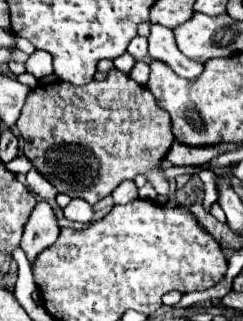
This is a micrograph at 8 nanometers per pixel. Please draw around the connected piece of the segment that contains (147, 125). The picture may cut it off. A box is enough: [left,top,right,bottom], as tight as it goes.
[17,69,175,205]

